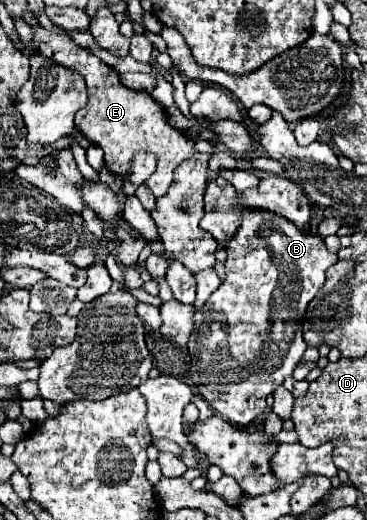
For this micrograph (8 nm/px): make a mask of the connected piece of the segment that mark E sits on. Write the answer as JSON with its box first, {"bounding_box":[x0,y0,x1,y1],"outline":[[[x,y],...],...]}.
{"bounding_box":[34,27,196,199],"outline":[[[36,27],[34,29],[34,47],[38,47],[38,51],[44,57],[48,57],[48,59],[56,61],[58,65],[62,65],[70,71],[76,71],[84,77],[86,87],[88,87],[88,103],[86,103],[86,107],[82,107],[76,113],[74,123],[76,123],[76,129],[90,143],[102,147],[106,169],[112,175],[116,175],[118,179],[124,181],[130,175],[136,153],[148,151],[148,153],[156,155],[158,169],[144,181],[144,185],[152,191],[152,195],[156,199],[160,199],[172,185],[174,169],[184,159],[190,159],[196,153],[194,141],[190,141],[180,129],[176,129],[168,123],[166,109],[160,103],[156,103],[150,93],[126,87],[120,81],[116,69],[112,69],[110,65],[106,65],[104,61],[100,61],[92,53],[88,53],[84,47],[78,47],[76,43],[72,43],[72,39],[66,33],[54,33],[54,31]]]}

